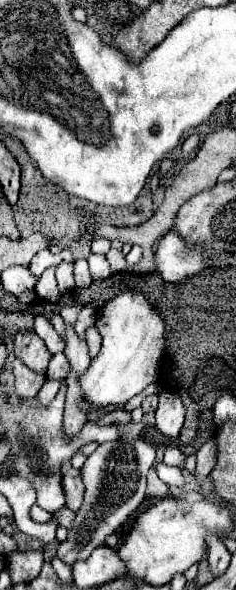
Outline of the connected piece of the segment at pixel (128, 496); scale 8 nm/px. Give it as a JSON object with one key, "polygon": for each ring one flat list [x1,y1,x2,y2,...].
{"polygon":[[121,433,117,441,101,443,85,461,81,475,87,487,85,503,77,511,73,527,63,543,57,547,57,557,69,567,77,561,89,559,95,547,105,543,105,537,115,533,145,499,147,471,155,461,155,449,131,433]]}

